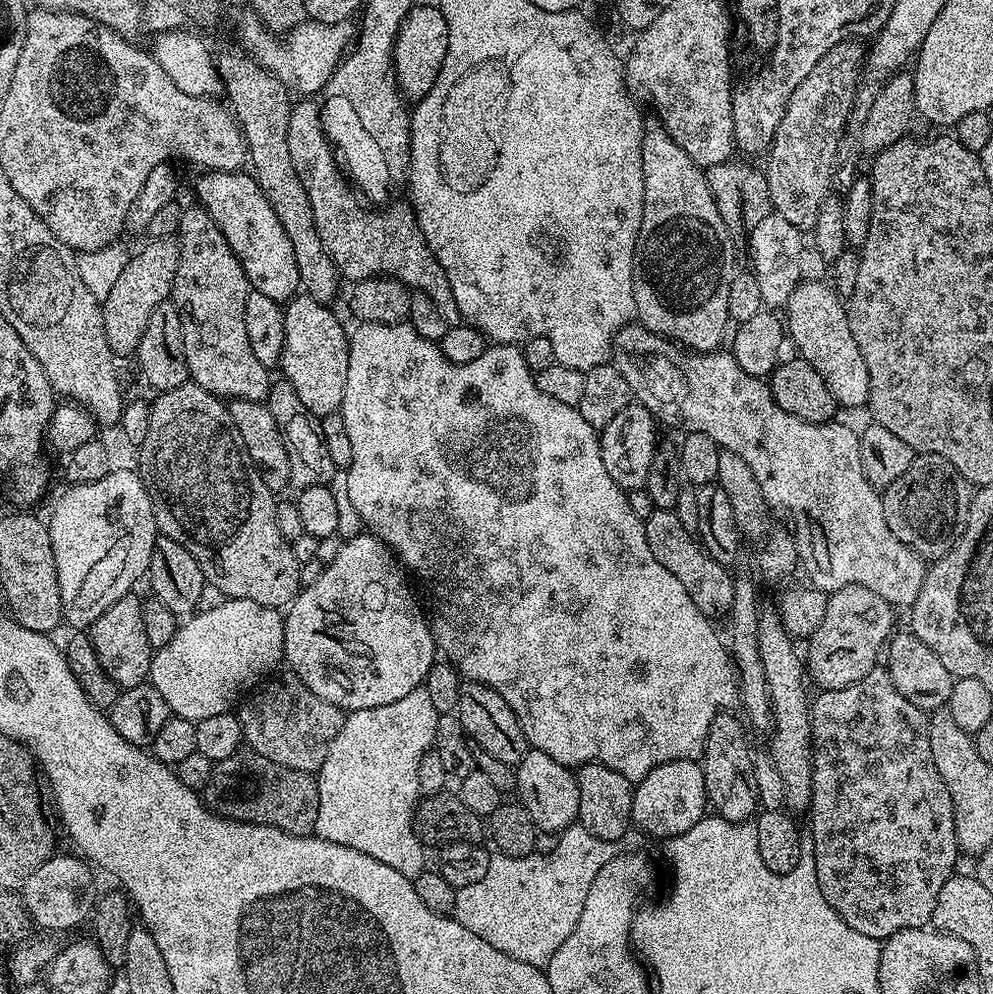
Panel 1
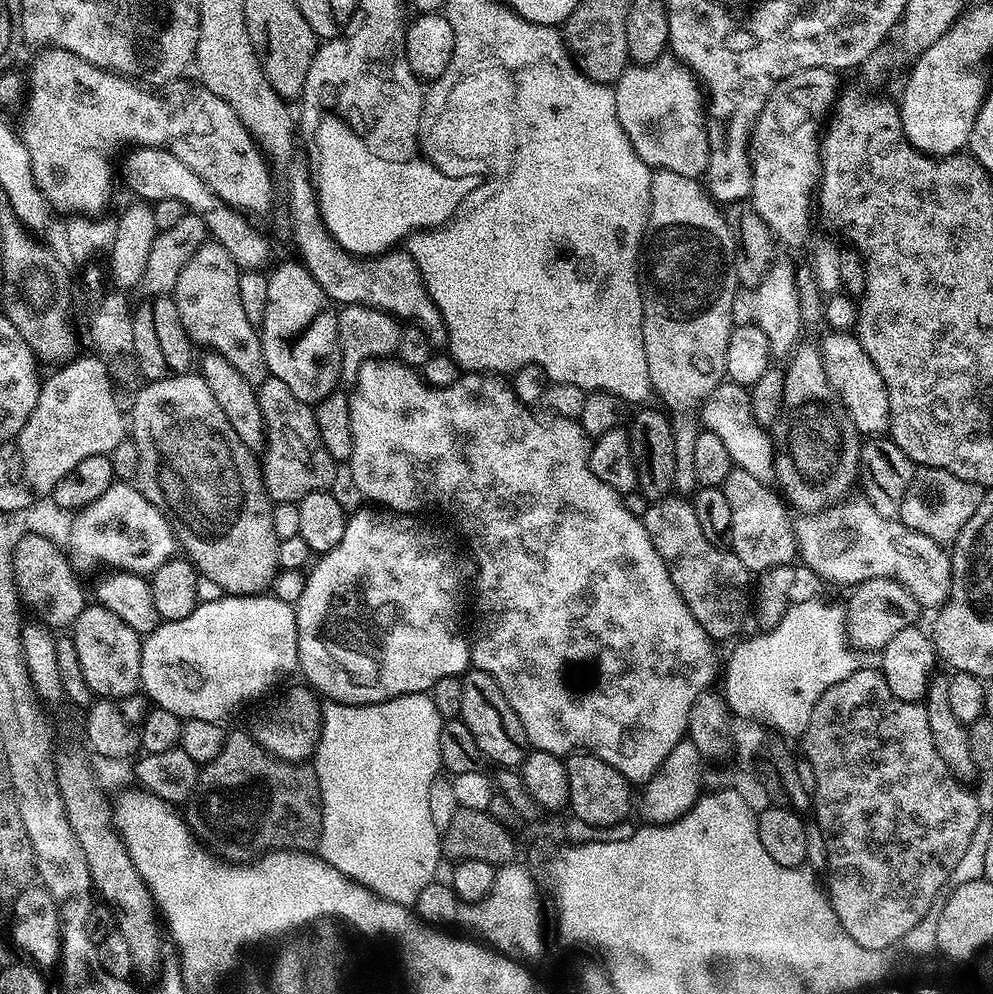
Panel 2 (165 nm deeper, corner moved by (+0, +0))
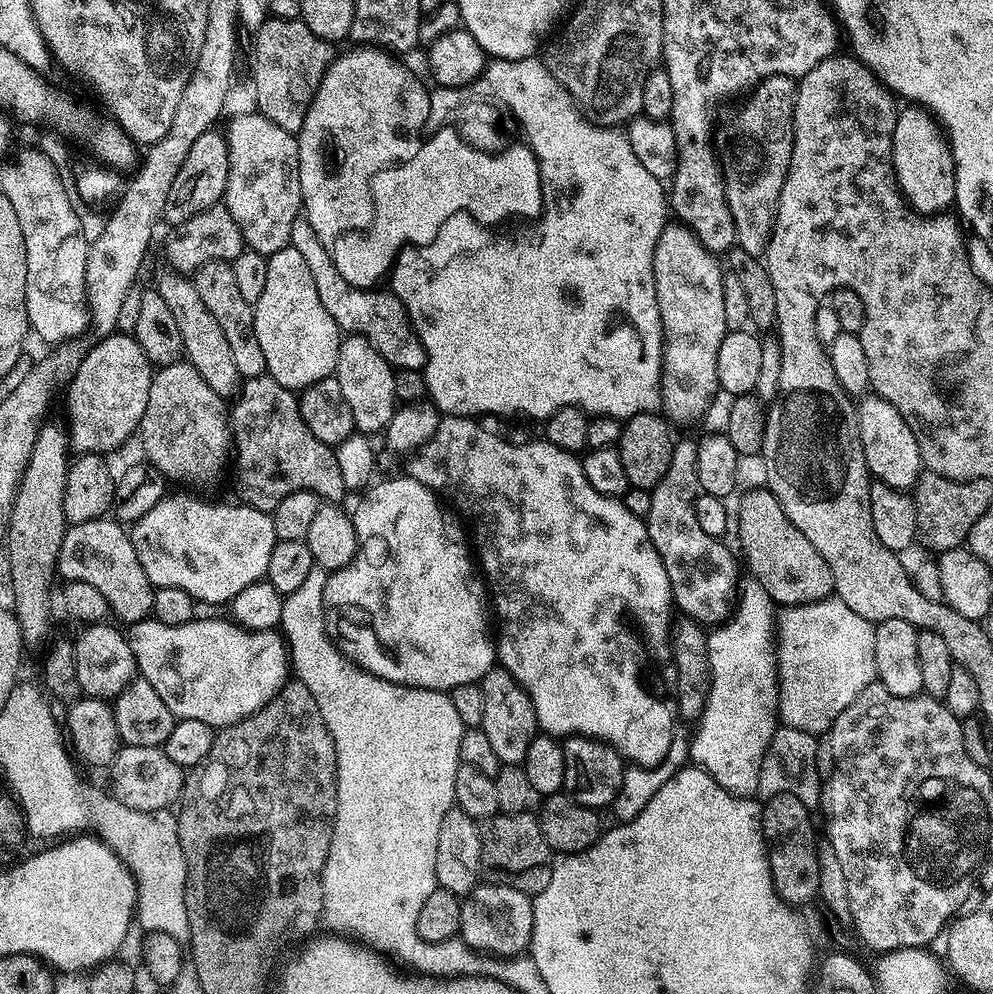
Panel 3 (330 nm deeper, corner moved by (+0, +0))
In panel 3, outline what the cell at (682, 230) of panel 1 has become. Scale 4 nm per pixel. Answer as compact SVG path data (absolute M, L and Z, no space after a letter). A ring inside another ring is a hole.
M669 223L656 239L652 254L654 290L658 298L658 314L664 331L664 356L660 359L660 403L669 421L692 424L708 412L712 399L720 392L718 382L718 346L729 332L722 303L722 286L725 269L718 261L717 253L711 252L693 234L692 229L679 223Z

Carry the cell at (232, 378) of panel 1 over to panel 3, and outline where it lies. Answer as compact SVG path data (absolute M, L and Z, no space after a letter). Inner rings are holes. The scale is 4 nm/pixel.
M226 260L206 262L194 273L194 283L202 302L206 302L206 310L210 310L210 314L214 314L218 326L222 326L222 331L226 334L241 378L249 380L255 376L265 375L268 367L266 358L262 355L262 346L258 343L258 334L254 334L253 305L248 304L246 298L242 298L242 294L238 291L231 263Z

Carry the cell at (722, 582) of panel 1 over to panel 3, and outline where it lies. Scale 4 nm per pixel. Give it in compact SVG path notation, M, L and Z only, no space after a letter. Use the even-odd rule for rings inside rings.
M677 439L675 441L674 447L672 449L672 457L670 458L670 467L668 467L668 469L666 470L666 474L662 474L662 482L658 482L656 484L655 488L651 489L652 497L650 498L650 514L646 518L646 523L648 526L648 533L650 534L650 542L654 542L654 550L658 550L658 558L662 558L662 566L666 566L666 578L670 578L670 586L672 587L672 603L673 603L673 605L675 605L675 607L677 609L679 609L679 611L681 608L681 610L684 611L683 615L685 617L687 617L687 619L694 620L694 621L696 621L697 624L699 624L701 626L719 626L719 625L723 624L724 621L727 620L729 616L732 615L732 613L733 613L733 611L738 603L738 585L741 583L741 580L740 580L741 565L738 563L738 560L737 560L738 565L736 565L736 560L734 557L732 557L731 550L728 549L726 545L724 545L725 541L723 539L711 536L710 534L706 534L705 532L703 532L703 530L698 527L698 518L694 518L694 502L696 501L697 496L699 496L701 493L700 483L698 482L698 450L696 449L696 445L697 445L697 441L695 439L693 439L693 440Z

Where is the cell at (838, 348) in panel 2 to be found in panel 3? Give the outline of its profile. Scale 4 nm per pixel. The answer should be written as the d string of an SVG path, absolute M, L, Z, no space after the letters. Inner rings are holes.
M875 394L859 397L856 413L869 473L879 483L891 488L911 489L922 471L918 438L914 438L914 430L906 426L902 414L898 414L898 410L894 410L886 398Z

